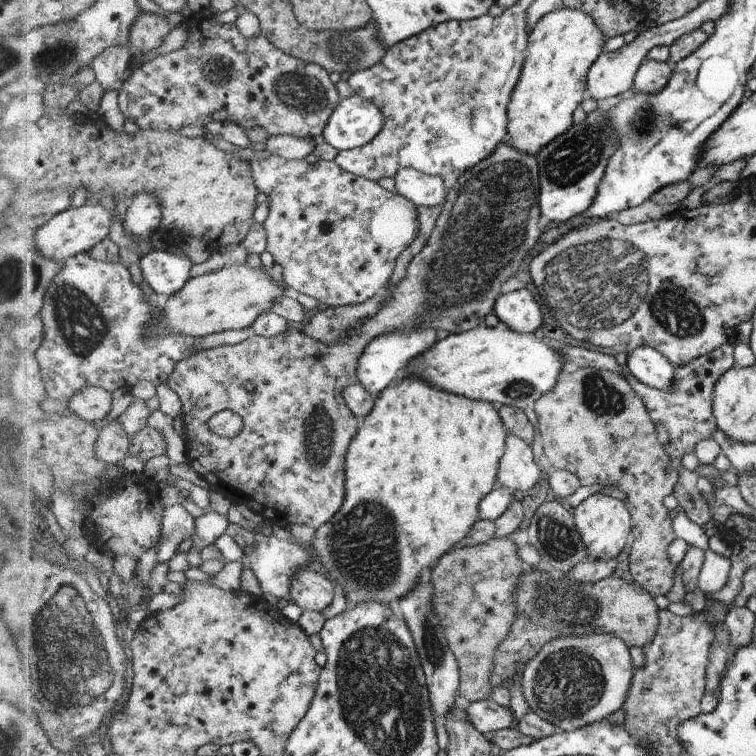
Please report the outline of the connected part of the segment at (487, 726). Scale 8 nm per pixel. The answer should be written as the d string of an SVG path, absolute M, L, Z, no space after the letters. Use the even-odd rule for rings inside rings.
M492 698L473 701L465 711L469 716L469 724L487 735L517 726L510 707L502 707Z

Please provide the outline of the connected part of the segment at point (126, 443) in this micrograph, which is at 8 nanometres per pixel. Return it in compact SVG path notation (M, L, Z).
M120 418L110 421L97 442L97 455L108 464L121 465L131 455L132 437Z

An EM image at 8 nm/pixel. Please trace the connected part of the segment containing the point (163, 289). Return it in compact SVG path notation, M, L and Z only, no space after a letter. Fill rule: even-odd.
M156 249L140 262L144 280L164 300L180 292L193 278L193 264L188 256Z

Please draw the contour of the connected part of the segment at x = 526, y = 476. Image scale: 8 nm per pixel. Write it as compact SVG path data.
M508 433L505 454L501 458L498 480L506 490L519 495L536 485L542 468L534 462L532 447L515 434Z

